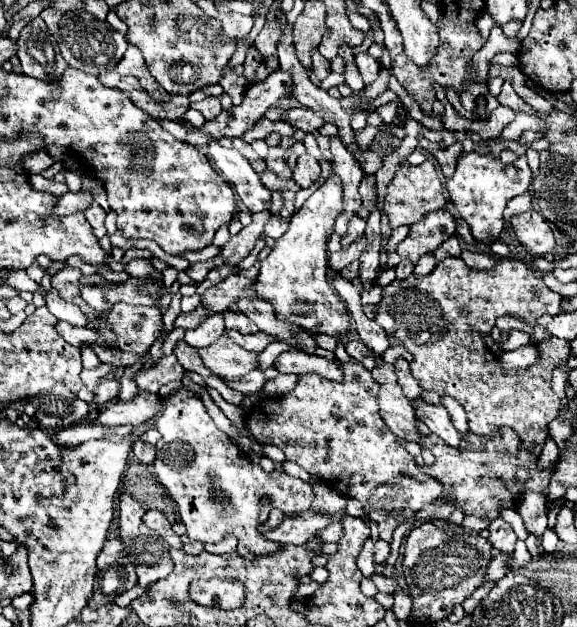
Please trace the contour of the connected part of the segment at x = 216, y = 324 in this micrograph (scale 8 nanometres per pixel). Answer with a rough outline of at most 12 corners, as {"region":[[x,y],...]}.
{"region":[[223,313],[214,314],[185,341],[207,347],[225,331]]}

